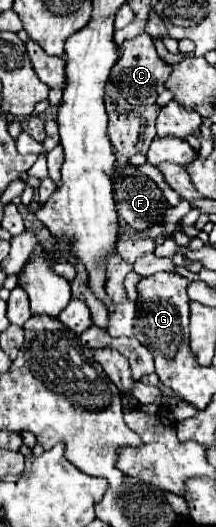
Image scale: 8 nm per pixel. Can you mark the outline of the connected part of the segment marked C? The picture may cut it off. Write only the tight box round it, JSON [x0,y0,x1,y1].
[111,33,173,105]

